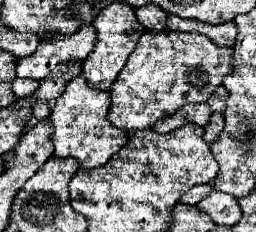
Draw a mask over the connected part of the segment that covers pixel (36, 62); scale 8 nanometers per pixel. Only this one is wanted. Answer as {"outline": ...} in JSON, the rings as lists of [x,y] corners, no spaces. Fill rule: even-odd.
{"outline":[[[81,26],[73,36],[57,36],[51,40],[41,40],[39,48],[17,62],[17,76],[43,80],[61,62],[85,60],[95,44],[95,28]]]}

